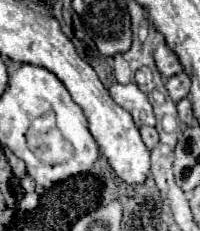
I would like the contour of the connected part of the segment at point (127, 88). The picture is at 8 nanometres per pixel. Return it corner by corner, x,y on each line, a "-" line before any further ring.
134,82
112,84
108,88
108,94
118,106
122,106
124,110
132,114
136,126
154,126
156,124
148,96

